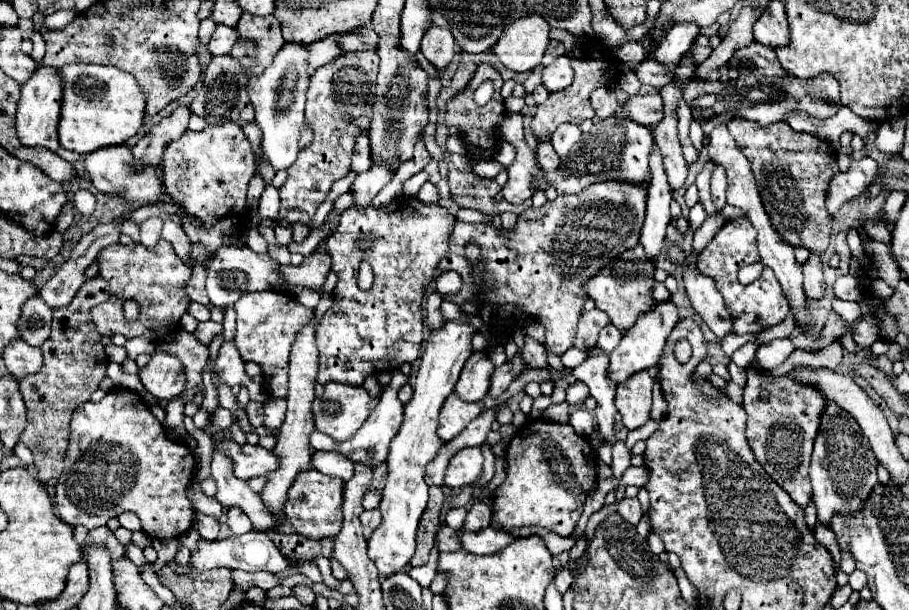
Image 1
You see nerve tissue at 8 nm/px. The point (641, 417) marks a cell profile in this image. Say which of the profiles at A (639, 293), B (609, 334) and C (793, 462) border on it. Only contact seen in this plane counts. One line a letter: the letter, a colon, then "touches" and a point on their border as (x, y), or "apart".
A: apart
B: apart
C: apart

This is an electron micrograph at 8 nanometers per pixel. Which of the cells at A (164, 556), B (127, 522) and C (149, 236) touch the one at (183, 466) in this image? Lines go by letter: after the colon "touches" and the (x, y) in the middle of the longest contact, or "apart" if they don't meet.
A: touches (165, 539)
B: touches (135, 514)
C: apart

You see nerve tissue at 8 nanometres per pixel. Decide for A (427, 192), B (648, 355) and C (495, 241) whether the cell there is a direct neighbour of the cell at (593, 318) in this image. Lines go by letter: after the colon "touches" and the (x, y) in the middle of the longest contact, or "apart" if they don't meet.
A: apart
B: apart
C: touches (576, 328)

